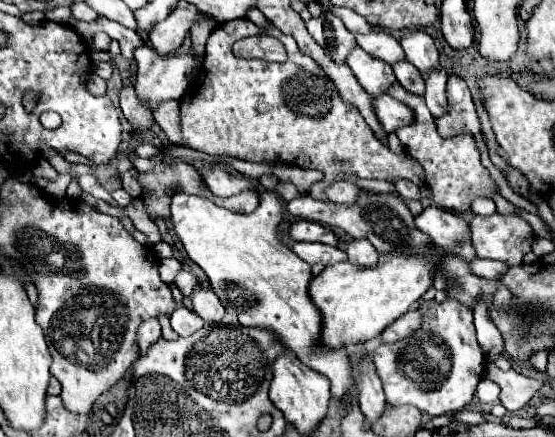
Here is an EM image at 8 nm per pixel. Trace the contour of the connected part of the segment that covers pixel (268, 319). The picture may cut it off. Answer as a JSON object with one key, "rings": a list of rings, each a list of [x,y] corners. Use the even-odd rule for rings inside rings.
{"rings":[[[181,190],[171,194],[169,206],[171,226],[177,238],[187,256],[207,274],[227,314],[235,316],[243,326],[273,330],[303,364],[329,378],[335,400],[351,396],[355,382],[347,348],[325,350],[319,346],[321,314],[307,294],[311,266],[277,236],[277,224],[283,218],[279,194],[275,190],[261,192],[261,202],[253,214],[237,214],[213,204],[209,198]]]}

